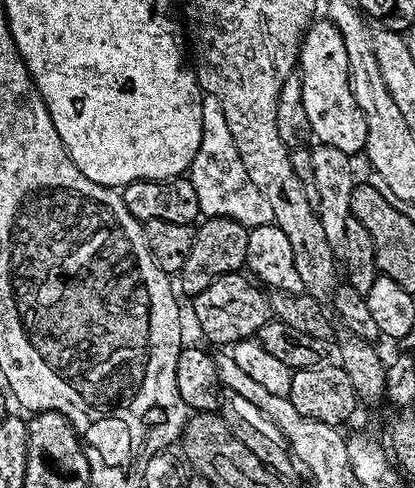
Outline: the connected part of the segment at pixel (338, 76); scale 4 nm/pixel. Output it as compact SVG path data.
M320 18L303 32L297 71L303 82L301 97L305 97L305 114L309 116L312 136L349 156L354 156L355 151L362 152L367 145L365 117L351 92L349 53L345 51L343 35L330 19Z

